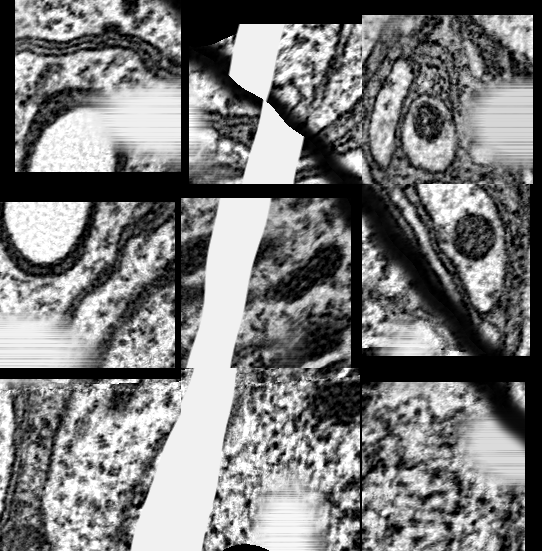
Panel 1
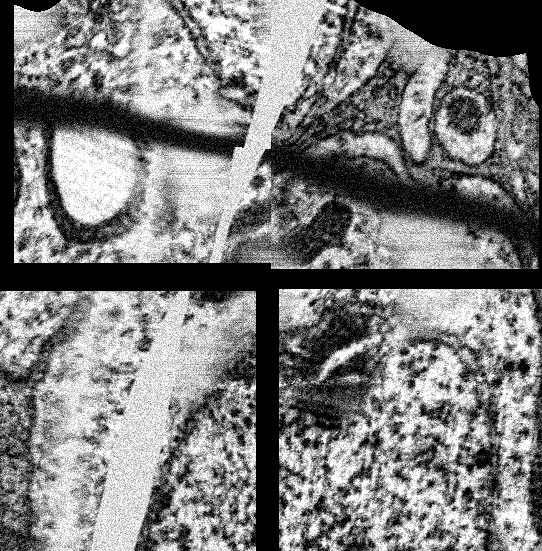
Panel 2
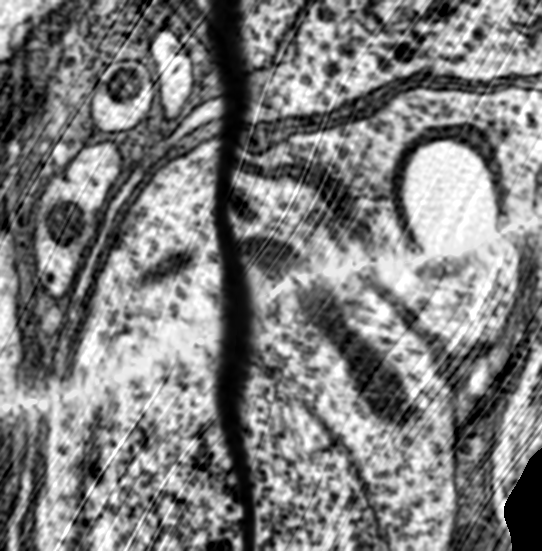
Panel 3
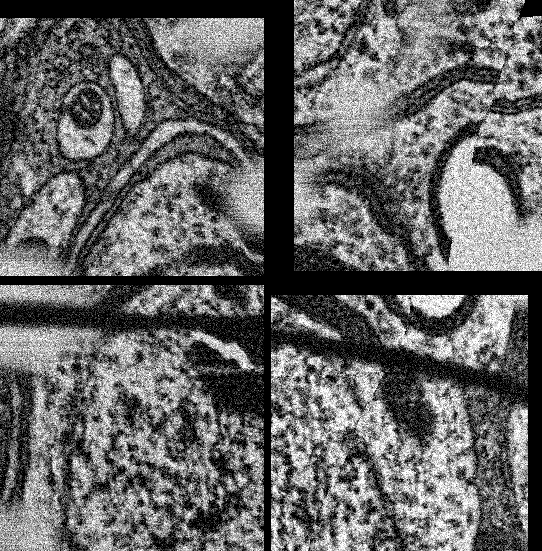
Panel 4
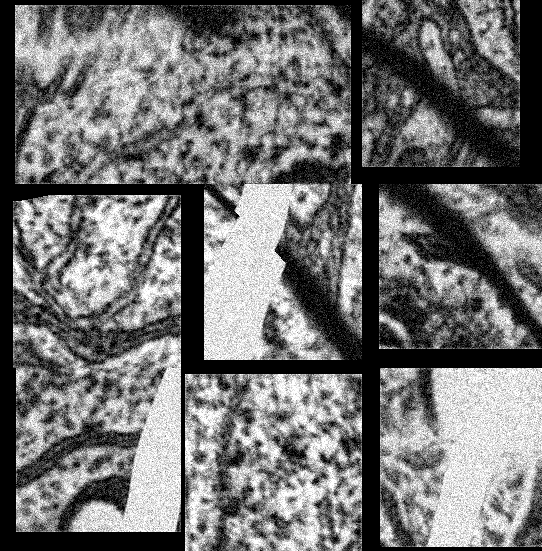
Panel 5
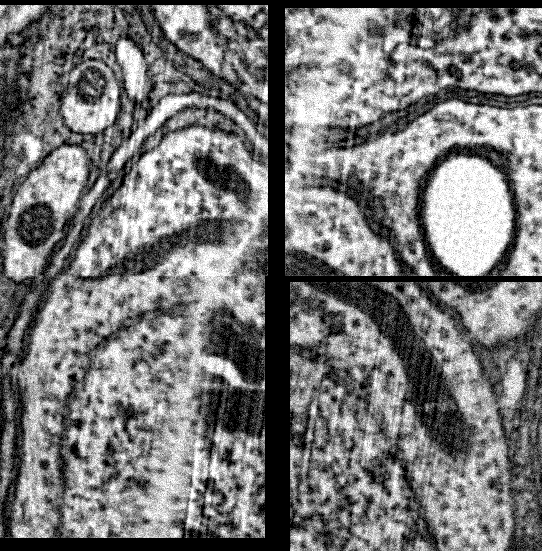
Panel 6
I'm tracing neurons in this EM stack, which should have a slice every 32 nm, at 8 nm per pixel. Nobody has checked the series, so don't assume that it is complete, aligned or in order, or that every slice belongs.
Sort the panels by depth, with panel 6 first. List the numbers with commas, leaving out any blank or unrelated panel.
6, 4, 3, 1, 2, 5

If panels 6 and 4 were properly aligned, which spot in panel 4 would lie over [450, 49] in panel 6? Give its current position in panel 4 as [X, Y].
[464, 24]

